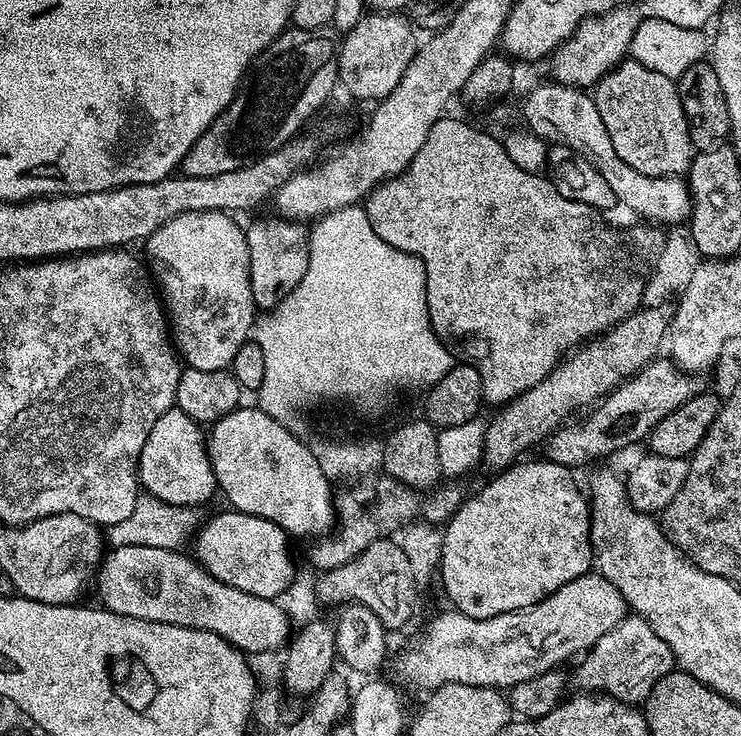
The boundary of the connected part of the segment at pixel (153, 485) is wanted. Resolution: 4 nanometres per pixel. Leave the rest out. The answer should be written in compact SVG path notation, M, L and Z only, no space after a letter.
M175 406L154 422L150 438L146 438L146 446L142 446L138 475L141 489L147 495L183 508L199 509L200 504L218 492L216 475L208 457L205 429Z

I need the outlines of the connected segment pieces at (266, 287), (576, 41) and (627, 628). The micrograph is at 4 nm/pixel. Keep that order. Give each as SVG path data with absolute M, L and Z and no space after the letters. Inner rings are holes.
M285 218L256 220L247 225L248 253L250 254L250 286L257 309L271 310L281 304L302 282L308 265L309 229L303 223Z
M618 7L613 12L602 12L581 20L575 32L568 37L550 57L555 83L569 86L592 86L604 77L605 70L620 63L626 56L630 36L624 33L624 11ZM584 64L588 68L584 68Z
M635 614L625 615L624 620L610 630L610 634L602 634L602 638L598 638L598 642L583 653L580 662L576 676L574 672L574 684L580 687L577 689L588 694L613 696L623 704L633 706L647 700L652 687L674 668L672 652L666 642L662 642L650 622Z

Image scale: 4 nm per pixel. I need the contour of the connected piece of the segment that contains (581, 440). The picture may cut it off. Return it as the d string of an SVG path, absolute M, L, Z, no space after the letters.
M657 358L637 372L631 380L624 381L619 387L609 392L587 413L585 420L577 424L565 423L547 437L543 445L543 455L554 464L564 464L573 470L587 460L596 460L599 456L608 456L619 448L628 448L631 444L647 441L648 435L678 406L702 391L701 377L689 374L676 366L671 358Z

